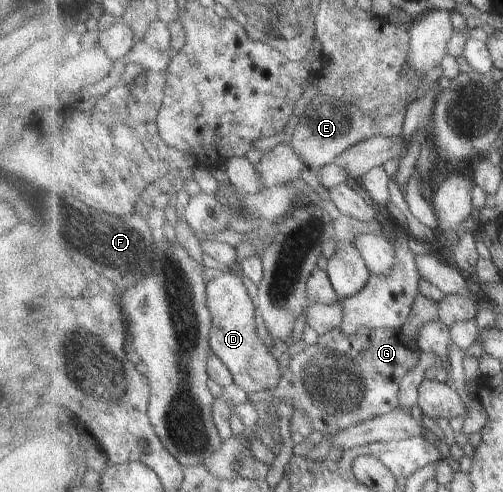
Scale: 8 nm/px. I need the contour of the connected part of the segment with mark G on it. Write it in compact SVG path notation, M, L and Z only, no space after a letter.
M378 327L377 329L361 329L356 335L346 336L341 328L335 328L326 334L319 335L317 343L304 346L304 350L294 355L289 361L289 368L281 378L281 384L270 391L270 399L266 399L258 407L259 418L267 426L271 434L280 426L280 402L288 399L291 402L292 414L297 408L312 422L311 430L319 430L324 436L331 436L360 424L374 417L381 417L397 408L401 384L405 376L421 362L421 348L416 339L408 338L401 329Z

